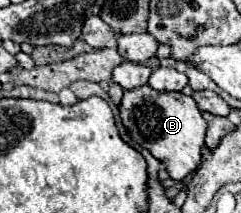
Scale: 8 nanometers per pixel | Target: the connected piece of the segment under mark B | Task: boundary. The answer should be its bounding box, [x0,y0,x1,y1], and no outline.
[121,85,207,181]

